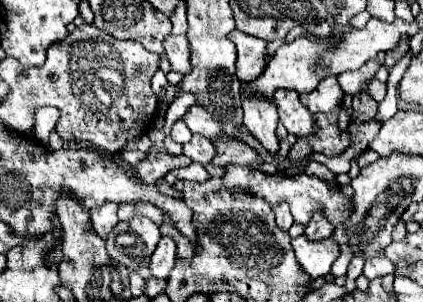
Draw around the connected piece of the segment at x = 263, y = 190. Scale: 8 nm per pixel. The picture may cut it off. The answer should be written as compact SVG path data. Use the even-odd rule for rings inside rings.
M226 165L224 167L224 175L222 175L222 185L226 189L240 189L240 191L250 193L252 197L264 199L270 207L276 207L280 203L286 203L286 205L290 205L290 213L292 213L294 221L296 223L302 223L302 225L306 225L310 221L314 209L324 211L326 213L326 219L332 225L344 223L344 221L348 221L350 207L352 207L352 199L350 197L344 197L342 191L340 191L340 187L330 189L328 183L324 183L322 179L318 179L314 175L306 175L306 173L296 173L296 175L274 173L274 175L268 175L268 173L262 173L262 171L254 169L254 167Z

